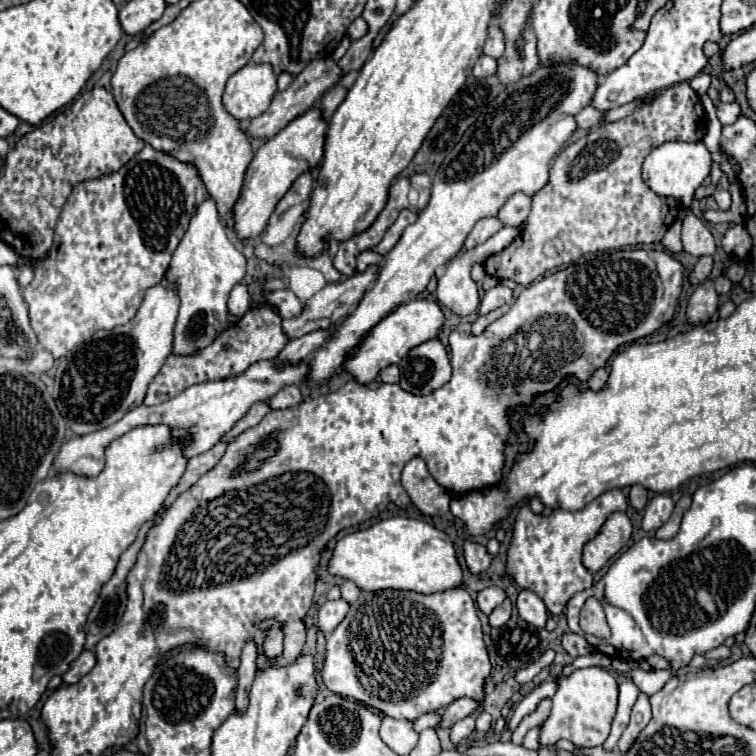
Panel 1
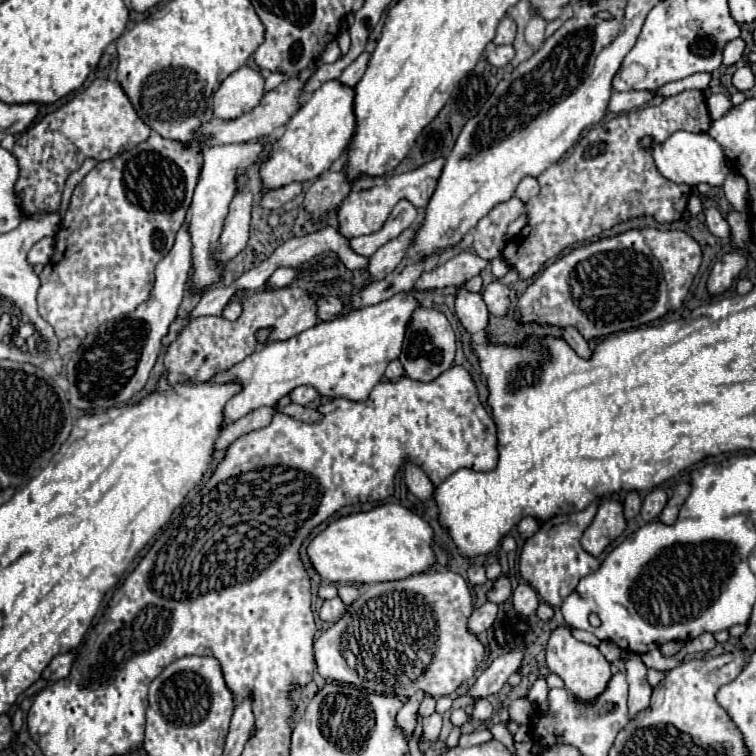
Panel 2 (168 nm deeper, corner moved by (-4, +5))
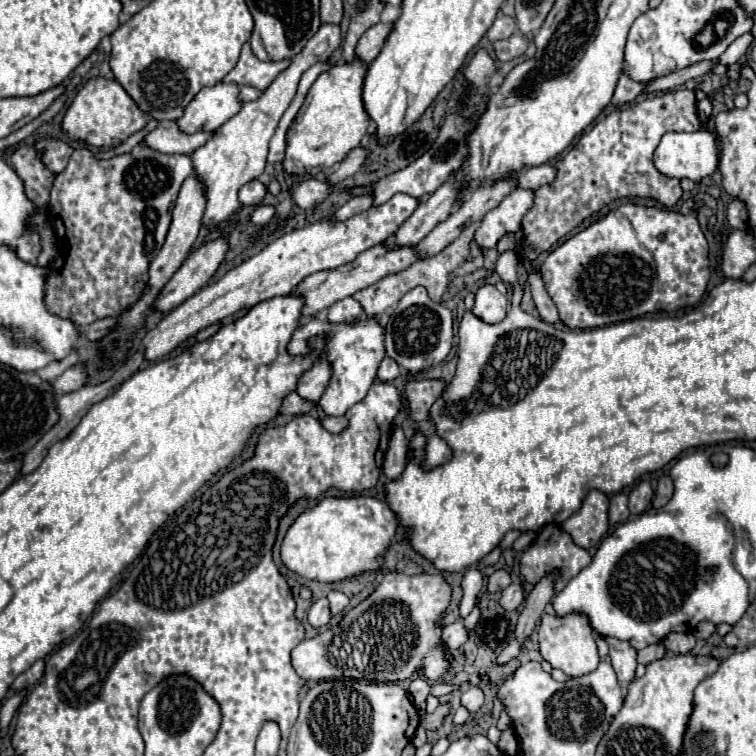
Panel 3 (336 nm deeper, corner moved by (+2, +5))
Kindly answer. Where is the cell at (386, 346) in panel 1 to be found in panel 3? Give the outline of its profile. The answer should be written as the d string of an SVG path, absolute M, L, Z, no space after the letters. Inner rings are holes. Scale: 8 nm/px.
M376 316L370 318L360 318L354 322L340 322L340 324L332 324L328 320L322 318L310 318L306 324L302 324L290 338L286 350L290 356L308 356L308 352L312 352L314 348L310 346L310 340L322 336L326 346L324 352L320 356L320 360L326 360L330 364L332 376L330 382L320 398L320 406L326 414L330 416L342 416L350 406L354 406L356 402L360 402L368 388L372 386L378 366L384 360L384 328L378 322Z

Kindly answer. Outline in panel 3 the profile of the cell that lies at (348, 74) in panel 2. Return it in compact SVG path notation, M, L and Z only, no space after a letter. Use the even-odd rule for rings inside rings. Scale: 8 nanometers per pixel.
M380 22L372 26L368 32L364 32L364 36L358 40L358 46L356 46L356 60L360 60L362 64L370 64L378 56L390 28L392 24Z

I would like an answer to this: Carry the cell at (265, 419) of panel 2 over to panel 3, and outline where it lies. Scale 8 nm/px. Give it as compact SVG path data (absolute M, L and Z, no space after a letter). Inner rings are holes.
M290 392L288 396L284 396L278 412L284 414L284 416L296 416L296 414L308 414L312 410L312 402L306 402L302 400L296 392Z

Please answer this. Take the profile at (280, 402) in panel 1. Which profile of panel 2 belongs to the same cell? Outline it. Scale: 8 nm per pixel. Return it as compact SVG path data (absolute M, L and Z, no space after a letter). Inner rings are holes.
M298 386L298 388L294 388L294 390L290 392L292 402L302 404L302 406L310 406L318 396L320 396L318 390L314 390L312 386Z

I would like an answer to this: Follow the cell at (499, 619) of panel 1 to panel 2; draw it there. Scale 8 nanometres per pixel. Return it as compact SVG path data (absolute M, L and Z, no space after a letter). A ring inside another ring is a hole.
M486 602L482 608L478 608L478 610L472 612L472 616L470 616L470 620L468 620L468 630L470 630L472 634L476 634L476 636L478 636L480 632L488 630L488 628L492 626L494 618L496 618L496 612L498 612L498 606L492 604L492 602Z

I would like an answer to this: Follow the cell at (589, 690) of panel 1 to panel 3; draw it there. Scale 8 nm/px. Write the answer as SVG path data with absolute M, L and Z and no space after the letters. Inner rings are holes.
M544 614L540 630L538 630L538 638L540 638L538 642L540 642L542 658L546 662L550 662L552 668L558 668L572 678L586 676L590 672L594 672L600 664L596 642L592 638L592 628L590 628L588 618L584 614L570 614L570 616L564 616L564 618Z

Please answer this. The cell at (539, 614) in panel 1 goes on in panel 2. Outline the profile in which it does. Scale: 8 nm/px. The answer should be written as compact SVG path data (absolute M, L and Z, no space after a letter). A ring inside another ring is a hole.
M520 584L514 592L512 592L512 602L514 602L514 608L524 614L524 616L530 616L536 612L538 608L538 594L534 592L532 586L528 584Z

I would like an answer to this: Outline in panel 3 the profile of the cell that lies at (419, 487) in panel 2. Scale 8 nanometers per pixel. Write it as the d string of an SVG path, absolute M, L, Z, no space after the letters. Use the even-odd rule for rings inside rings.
M396 428L390 438L388 452L384 458L384 470L382 470L390 480L398 480L402 476L406 468L406 452L408 452L408 444L406 444L404 432L402 428Z

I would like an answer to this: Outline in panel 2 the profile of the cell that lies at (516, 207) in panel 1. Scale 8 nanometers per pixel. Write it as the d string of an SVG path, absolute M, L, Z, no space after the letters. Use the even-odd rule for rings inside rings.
M524 178L518 188L516 188L516 196L522 200L522 202L528 202L532 196L536 196L540 192L540 186L538 186L538 180L536 178Z

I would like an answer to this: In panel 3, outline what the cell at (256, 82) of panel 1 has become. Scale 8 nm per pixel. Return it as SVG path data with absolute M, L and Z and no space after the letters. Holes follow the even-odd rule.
M218 82L200 90L178 120L180 130L192 134L198 130L216 130L242 108L240 86L236 82Z

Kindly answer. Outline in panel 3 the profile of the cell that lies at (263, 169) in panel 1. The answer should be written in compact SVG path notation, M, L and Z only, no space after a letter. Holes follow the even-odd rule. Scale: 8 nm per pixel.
M358 60L334 66L320 74L306 94L306 100L286 132L284 170L292 176L316 176L326 168L342 162L352 148L356 148L370 126L370 118L362 104L362 82L366 66Z

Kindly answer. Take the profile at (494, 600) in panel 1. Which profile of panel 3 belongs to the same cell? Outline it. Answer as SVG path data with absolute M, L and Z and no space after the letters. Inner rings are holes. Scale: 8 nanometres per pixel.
M496 570L490 578L488 578L488 592L496 594L498 590L504 590L510 584L510 574L506 570Z

